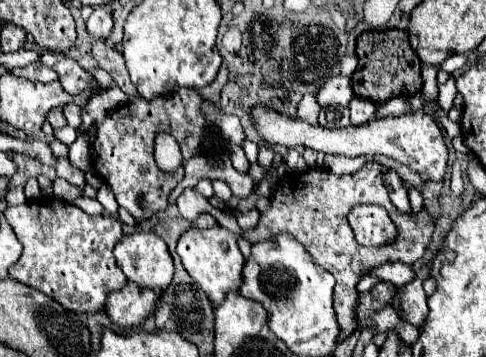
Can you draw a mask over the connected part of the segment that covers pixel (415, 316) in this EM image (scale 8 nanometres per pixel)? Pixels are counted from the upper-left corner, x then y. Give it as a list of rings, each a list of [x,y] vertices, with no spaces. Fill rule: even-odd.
[[[431,263],[423,266],[411,283],[397,289],[397,295],[393,297],[393,309],[398,315],[409,323],[421,327],[427,317],[427,295],[423,291],[423,281],[430,278]]]

